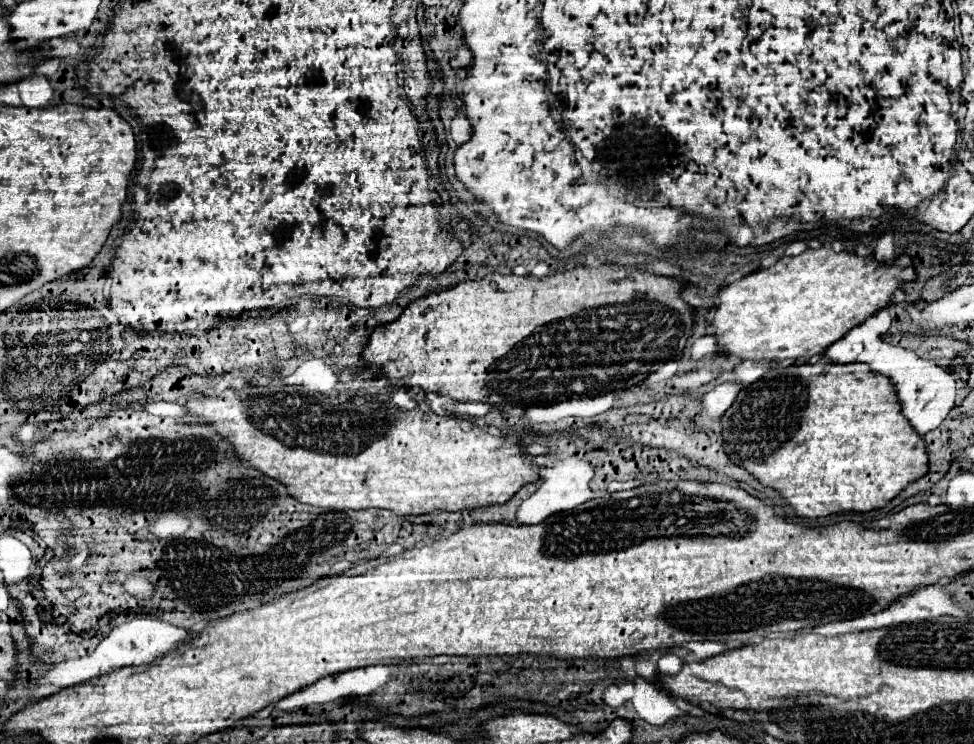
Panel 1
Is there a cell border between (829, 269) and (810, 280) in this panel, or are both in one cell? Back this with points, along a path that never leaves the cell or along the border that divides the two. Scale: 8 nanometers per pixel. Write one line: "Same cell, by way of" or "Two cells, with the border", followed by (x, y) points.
Same cell, by way of (820, 271)

